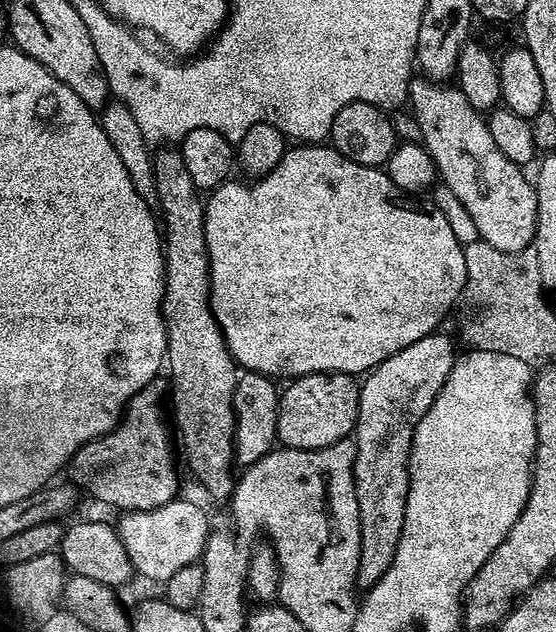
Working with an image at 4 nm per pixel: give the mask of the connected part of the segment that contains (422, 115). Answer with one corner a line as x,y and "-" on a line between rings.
426,78
412,79
409,85
410,108
415,115
415,124
419,127
418,139
433,158
438,179
449,190
453,190
461,206
469,210
469,218
473,218
473,226
477,226
479,239
506,252
524,252
526,248
532,247
537,226
535,185
528,177
527,180
523,177
524,169
520,165
509,162
509,158
497,150
497,142
493,142
493,134
489,134
484,113
472,106
459,87

